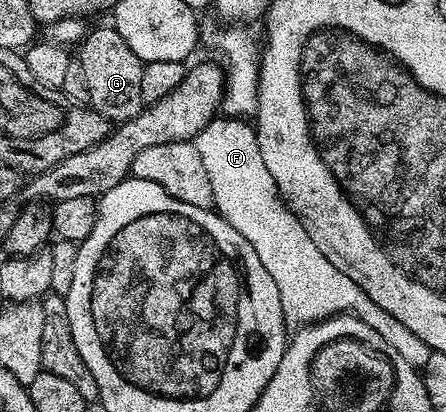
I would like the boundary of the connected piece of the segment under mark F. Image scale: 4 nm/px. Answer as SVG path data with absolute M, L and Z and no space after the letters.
M216 117L201 129L193 142L197 153L201 153L205 173L209 173L209 183L213 185L214 210L253 245L257 257L261 257L261 265L265 265L269 277L277 281L283 319L288 328L298 329L331 315L350 313L380 331L389 345L400 346L399 338L405 335L401 321L380 317L374 301L313 245L313 237L305 233L301 221L279 194L273 173L269 173L265 161L261 161L257 133L246 118Z

